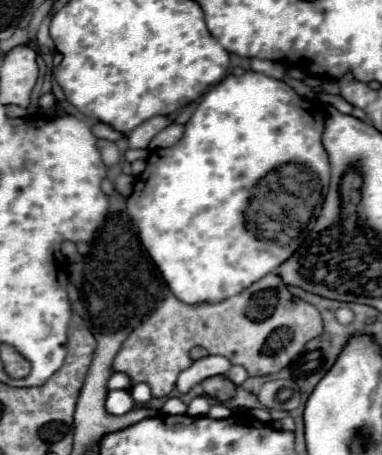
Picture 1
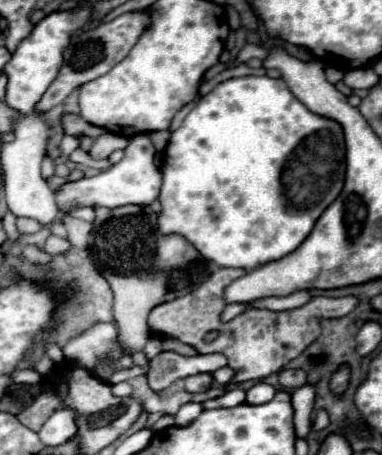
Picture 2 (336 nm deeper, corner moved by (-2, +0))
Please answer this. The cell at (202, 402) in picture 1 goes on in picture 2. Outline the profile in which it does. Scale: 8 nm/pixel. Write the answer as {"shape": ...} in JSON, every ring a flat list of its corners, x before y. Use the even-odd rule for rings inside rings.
{"shape":[[189,402,189,404,181,406,181,410,175,414,175,426,187,426,201,414,201,410,203,410,203,406,197,402]]}

